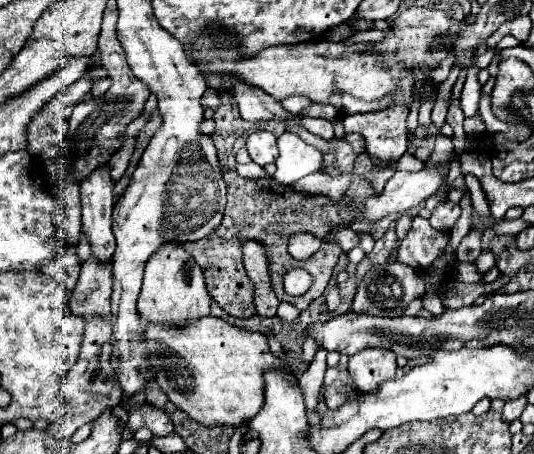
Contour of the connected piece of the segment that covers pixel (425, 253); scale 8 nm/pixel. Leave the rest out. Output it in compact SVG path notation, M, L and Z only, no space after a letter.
M415 216L411 230L401 240L397 260L409 264L415 270L427 272L437 258L445 254L449 244L449 232L439 232L431 228L429 220Z

